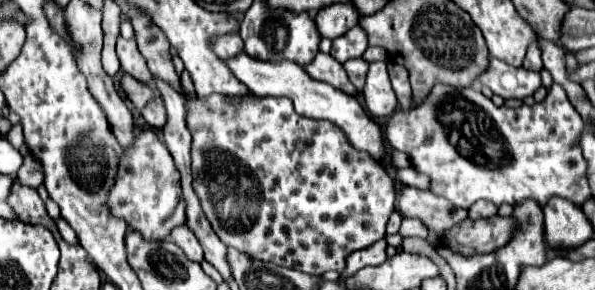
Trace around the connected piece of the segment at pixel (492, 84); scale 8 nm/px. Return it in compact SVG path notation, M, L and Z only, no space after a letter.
M491 59L489 69L483 73L479 83L487 85L495 95L503 99L523 99L541 87L541 75L523 67L515 69L513 65L507 65L499 59Z

